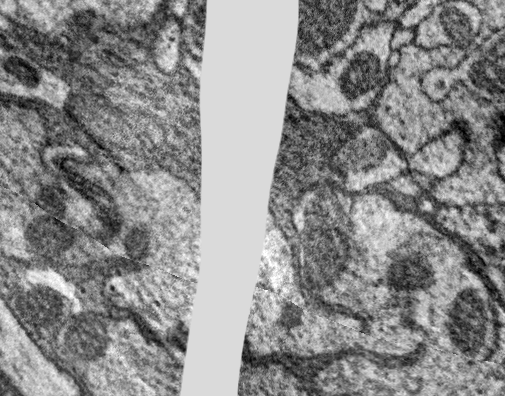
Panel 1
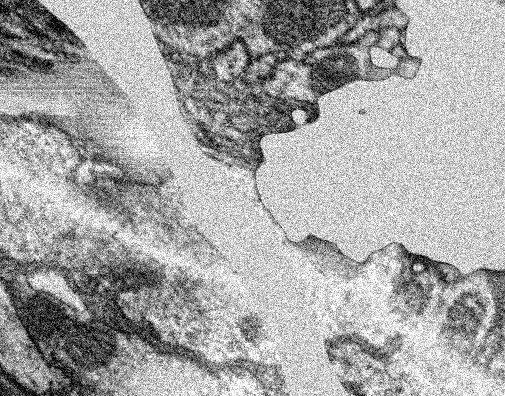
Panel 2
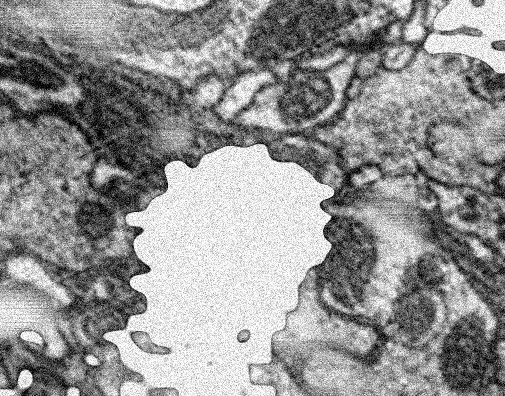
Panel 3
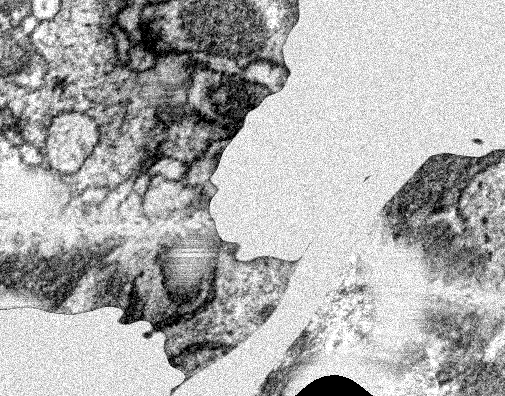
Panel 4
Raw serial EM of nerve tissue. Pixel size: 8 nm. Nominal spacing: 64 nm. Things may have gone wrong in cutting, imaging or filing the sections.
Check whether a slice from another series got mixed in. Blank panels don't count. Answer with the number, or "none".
none

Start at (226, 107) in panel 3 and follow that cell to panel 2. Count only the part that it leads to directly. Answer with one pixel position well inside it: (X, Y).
(261, 68)

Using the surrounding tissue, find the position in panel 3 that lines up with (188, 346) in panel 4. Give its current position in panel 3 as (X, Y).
(344, 349)

